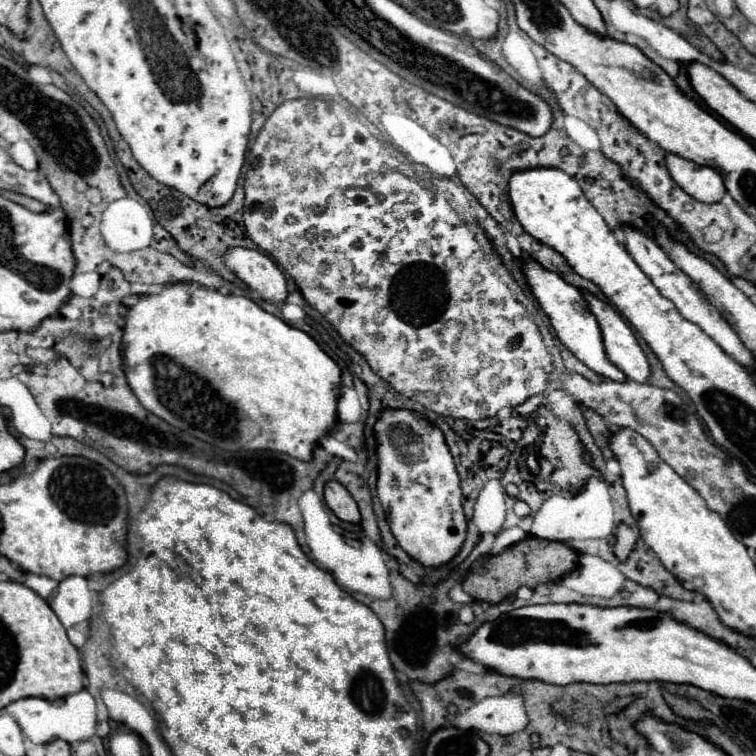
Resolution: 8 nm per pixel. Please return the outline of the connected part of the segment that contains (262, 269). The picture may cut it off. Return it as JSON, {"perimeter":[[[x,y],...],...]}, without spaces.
{"perimeter":[[[227,248],[223,254],[225,266],[241,278],[261,298],[271,302],[283,302],[287,298],[287,282],[277,264],[259,250]]]}

